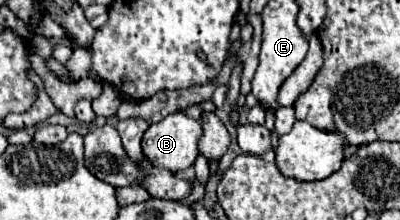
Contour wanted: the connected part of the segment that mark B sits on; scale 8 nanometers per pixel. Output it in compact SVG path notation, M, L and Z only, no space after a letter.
M171 113L165 119L161 119L159 123L149 125L149 129L143 135L141 147L143 147L143 155L149 159L149 163L153 167L177 173L177 171L183 171L193 165L195 157L199 155L199 149L197 149L199 137L201 137L201 125L195 119L191 119L183 113Z

